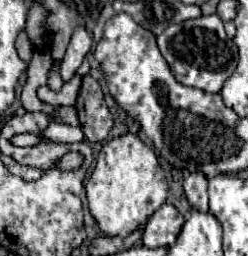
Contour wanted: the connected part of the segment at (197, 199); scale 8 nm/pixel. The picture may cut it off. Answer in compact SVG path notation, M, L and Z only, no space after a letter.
M192 172L186 180L184 180L184 192L188 196L188 202L192 204L192 208L206 212L208 210L208 192L206 192L206 176L200 172Z

